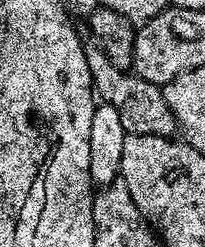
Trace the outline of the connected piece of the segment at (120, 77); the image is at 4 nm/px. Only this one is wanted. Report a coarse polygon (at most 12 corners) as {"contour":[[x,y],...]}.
{"contour":[[85,47],[94,92],[131,135],[179,124],[158,84]]}

